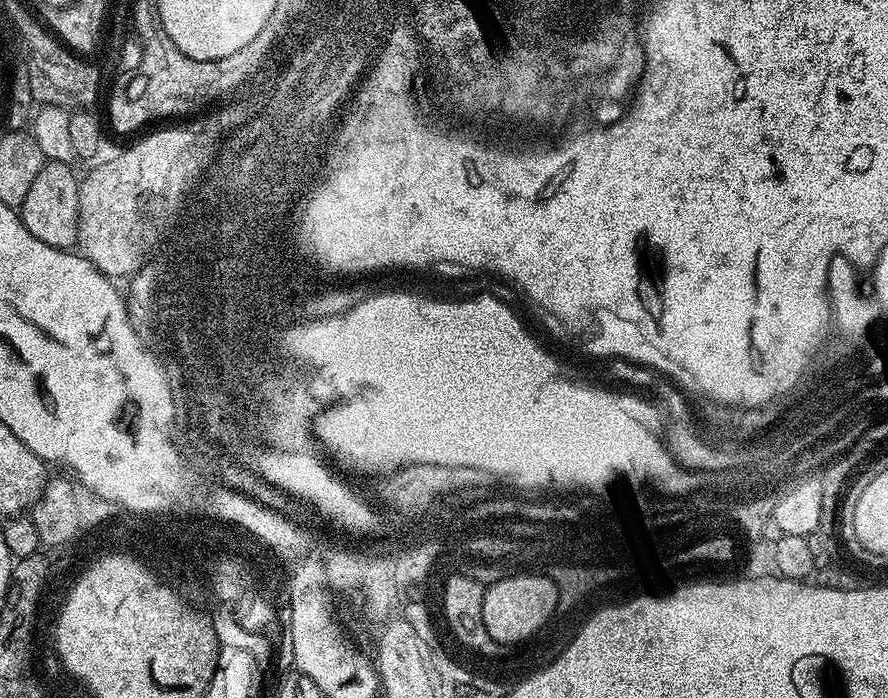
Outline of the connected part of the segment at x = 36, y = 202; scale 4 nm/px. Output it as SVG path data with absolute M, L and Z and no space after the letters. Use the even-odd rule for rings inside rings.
M50 160L41 166L37 177L30 185L25 200L18 207L20 221L24 228L38 238L40 244L45 243L58 249L69 249L78 234L77 220L79 206L77 194L80 189L78 176L72 173L71 163L62 160Z

